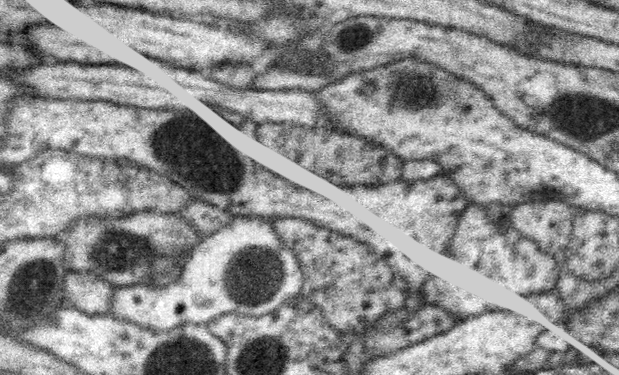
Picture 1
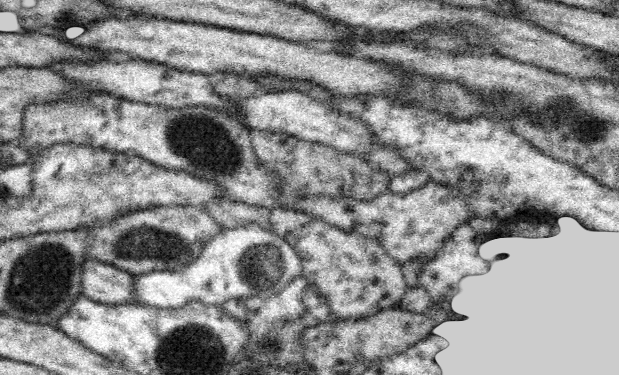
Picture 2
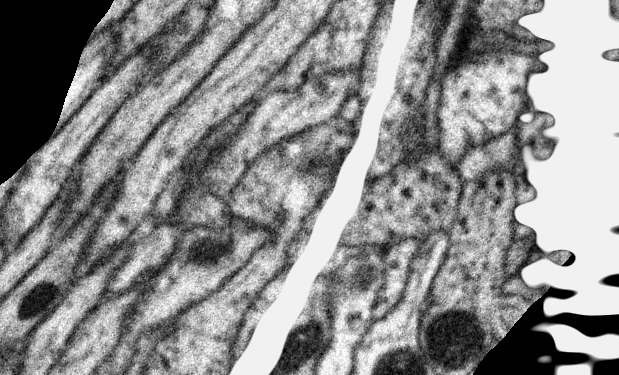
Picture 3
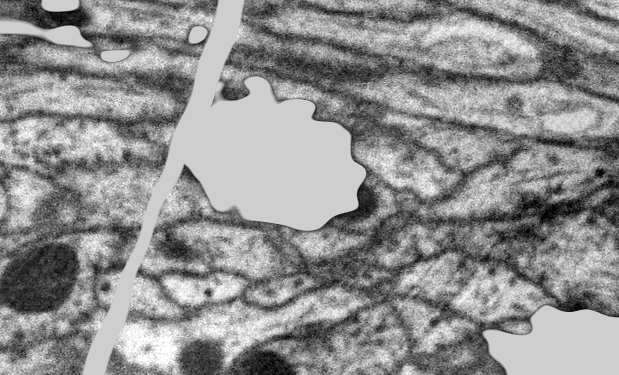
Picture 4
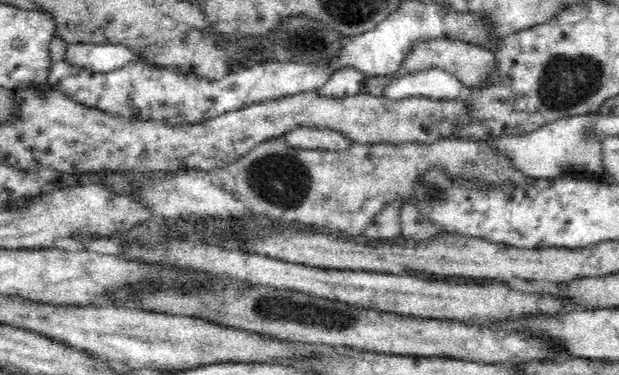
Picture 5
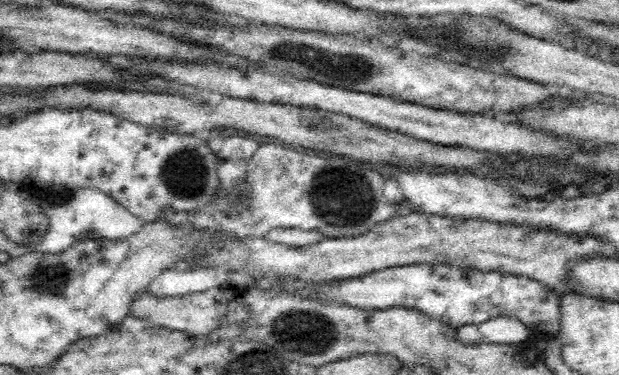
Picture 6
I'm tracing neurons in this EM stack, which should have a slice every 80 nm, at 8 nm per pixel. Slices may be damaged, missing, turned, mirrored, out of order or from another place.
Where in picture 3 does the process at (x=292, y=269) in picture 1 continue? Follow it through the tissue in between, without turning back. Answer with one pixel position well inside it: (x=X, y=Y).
(x=353, y=293)

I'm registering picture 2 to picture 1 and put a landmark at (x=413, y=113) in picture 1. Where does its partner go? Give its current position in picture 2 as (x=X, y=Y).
(x=407, y=123)

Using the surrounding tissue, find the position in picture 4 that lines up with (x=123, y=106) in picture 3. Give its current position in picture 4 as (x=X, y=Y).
(x=293, y=3)

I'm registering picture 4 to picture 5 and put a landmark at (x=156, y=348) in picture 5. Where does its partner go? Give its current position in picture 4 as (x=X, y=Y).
(x=478, y=37)

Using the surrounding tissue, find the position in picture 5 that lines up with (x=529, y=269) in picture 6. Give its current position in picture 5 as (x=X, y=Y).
(x=86, y=118)

